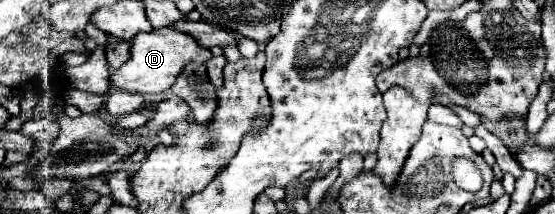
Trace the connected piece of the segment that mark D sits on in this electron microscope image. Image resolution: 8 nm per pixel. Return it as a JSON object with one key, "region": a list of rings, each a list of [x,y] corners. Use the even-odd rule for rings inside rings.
{"region":[[[165,27],[165,29],[157,29],[151,33],[139,33],[133,39],[133,47],[131,47],[131,57],[125,65],[121,65],[113,77],[111,77],[111,85],[115,89],[121,91],[129,91],[129,93],[141,93],[141,95],[149,95],[149,93],[163,93],[167,91],[175,77],[181,75],[181,71],[189,65],[189,63],[197,63],[197,65],[205,65],[209,61],[211,51],[201,47],[193,37],[189,37],[187,33],[181,33],[177,29]]]}

